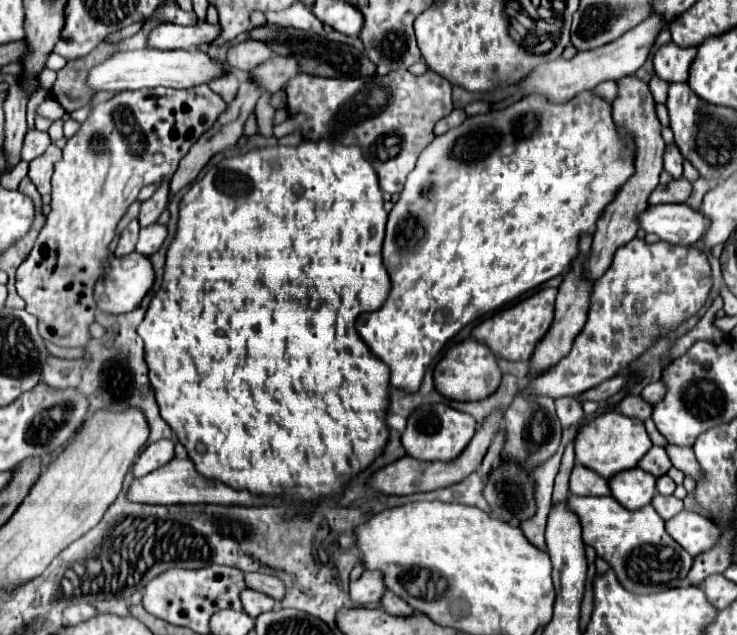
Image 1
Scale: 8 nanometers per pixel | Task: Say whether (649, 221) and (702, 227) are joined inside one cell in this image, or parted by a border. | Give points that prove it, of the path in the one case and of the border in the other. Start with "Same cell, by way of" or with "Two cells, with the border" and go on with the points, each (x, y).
Same cell, by way of (676, 224)

